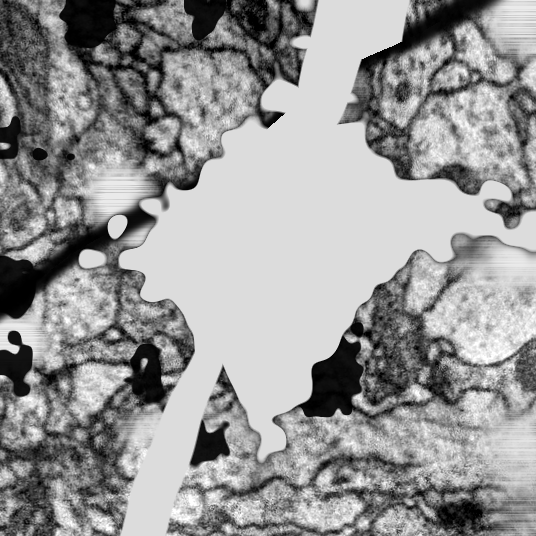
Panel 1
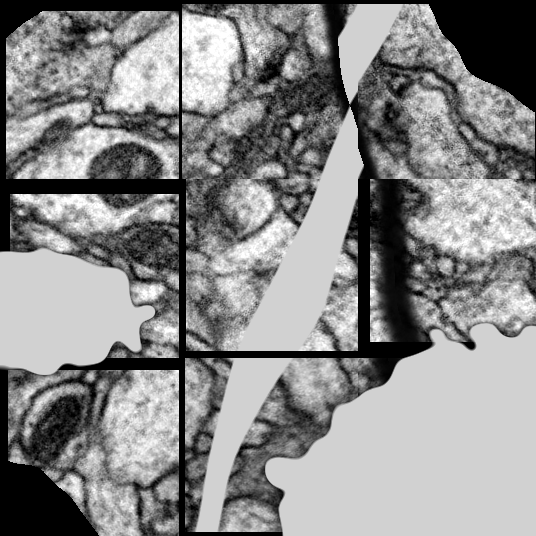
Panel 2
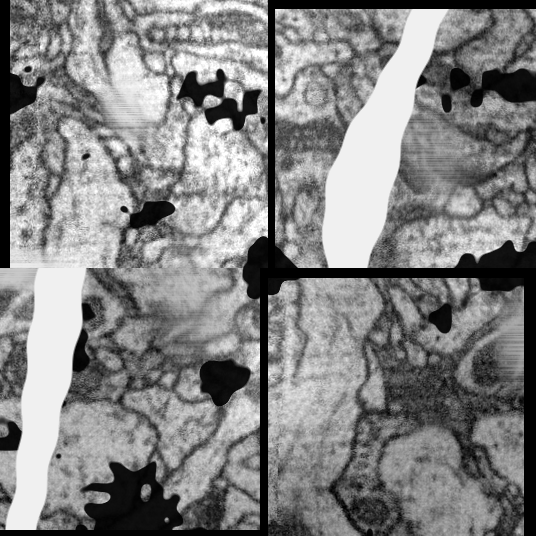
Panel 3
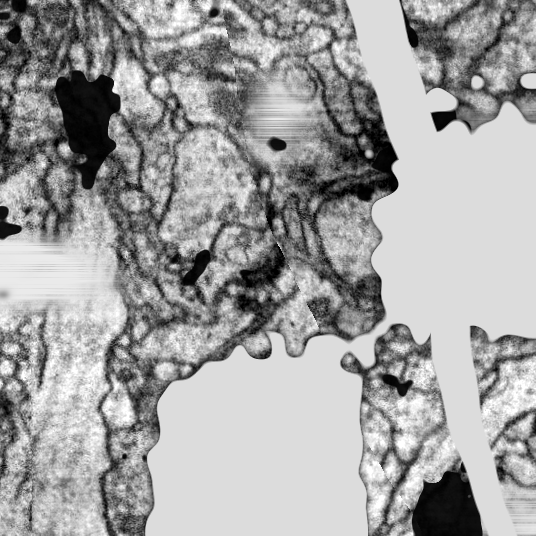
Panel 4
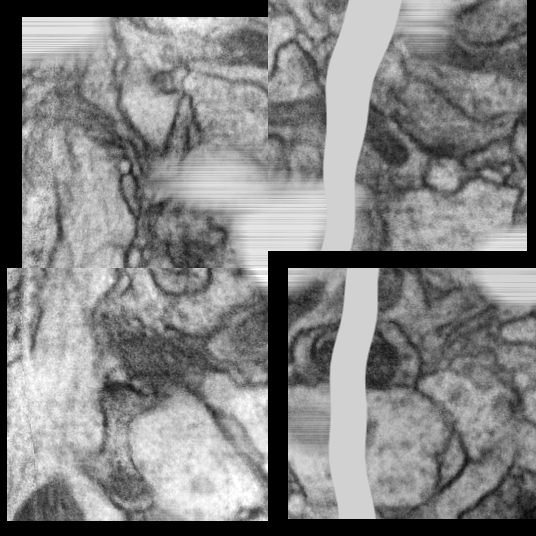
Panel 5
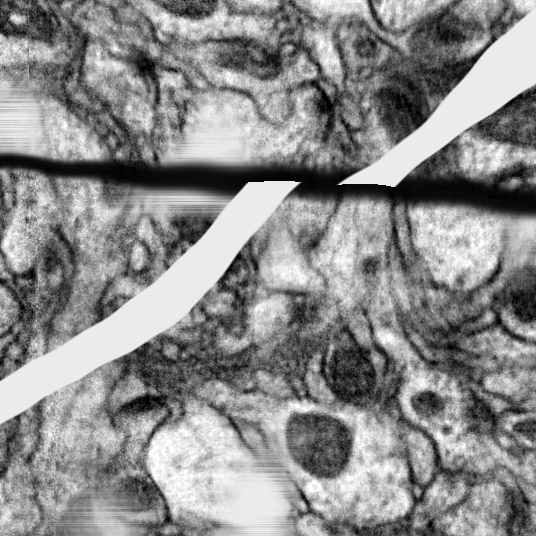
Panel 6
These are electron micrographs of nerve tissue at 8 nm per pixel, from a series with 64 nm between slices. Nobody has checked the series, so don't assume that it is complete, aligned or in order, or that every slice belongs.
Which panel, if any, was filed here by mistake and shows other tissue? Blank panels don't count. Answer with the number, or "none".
none

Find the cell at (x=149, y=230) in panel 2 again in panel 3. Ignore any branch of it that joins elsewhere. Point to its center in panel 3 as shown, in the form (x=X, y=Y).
(x=78, y=377)

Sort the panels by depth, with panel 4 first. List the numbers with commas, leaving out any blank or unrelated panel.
4, 3, 5, 1, 6, 2

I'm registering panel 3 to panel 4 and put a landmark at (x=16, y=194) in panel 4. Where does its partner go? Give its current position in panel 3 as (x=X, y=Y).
(x=17, y=170)

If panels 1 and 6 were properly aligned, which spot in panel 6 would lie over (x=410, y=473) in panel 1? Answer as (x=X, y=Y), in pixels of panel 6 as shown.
(x=41, y=328)

